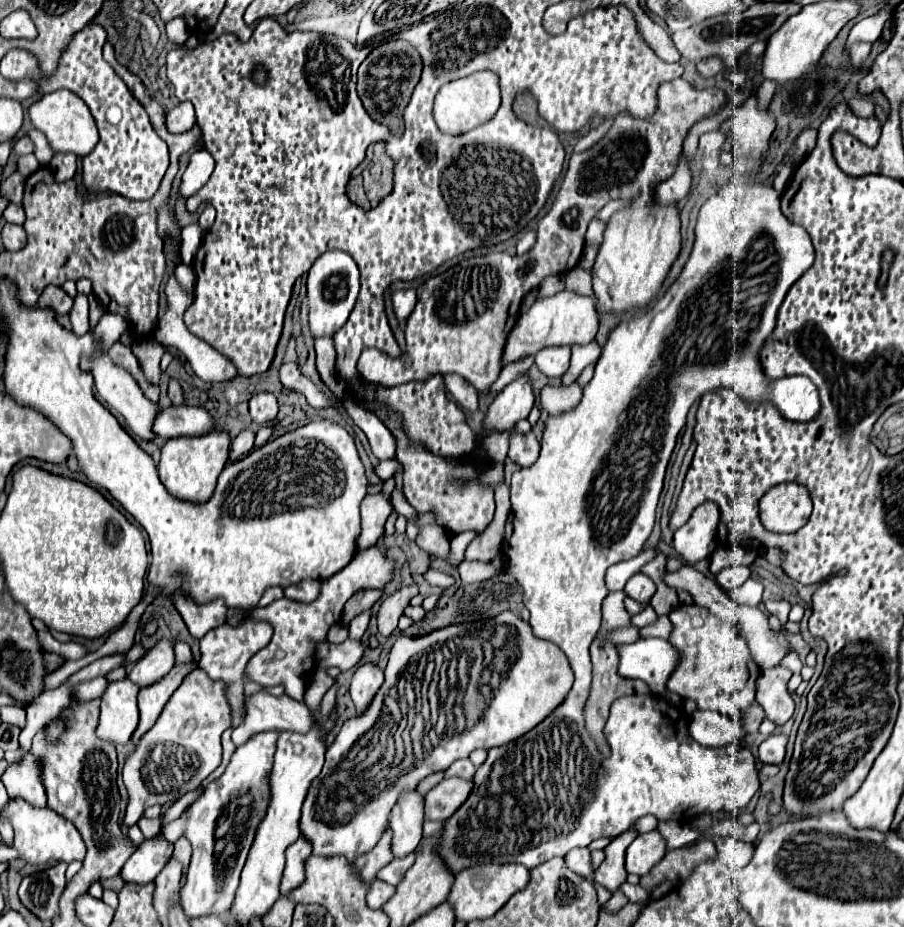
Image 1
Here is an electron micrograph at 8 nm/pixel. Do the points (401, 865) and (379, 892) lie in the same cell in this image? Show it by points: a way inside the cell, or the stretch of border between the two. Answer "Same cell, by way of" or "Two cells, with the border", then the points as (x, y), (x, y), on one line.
Two cells, with the border (377, 878), (381, 879), (382, 881), (385, 881), (386, 883), (391, 883), (392, 885), (396, 886)

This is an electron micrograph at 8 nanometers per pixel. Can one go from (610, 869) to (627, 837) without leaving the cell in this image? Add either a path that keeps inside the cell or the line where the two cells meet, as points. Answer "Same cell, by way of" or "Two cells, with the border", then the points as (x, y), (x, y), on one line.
Same cell, by way of (616, 858)

